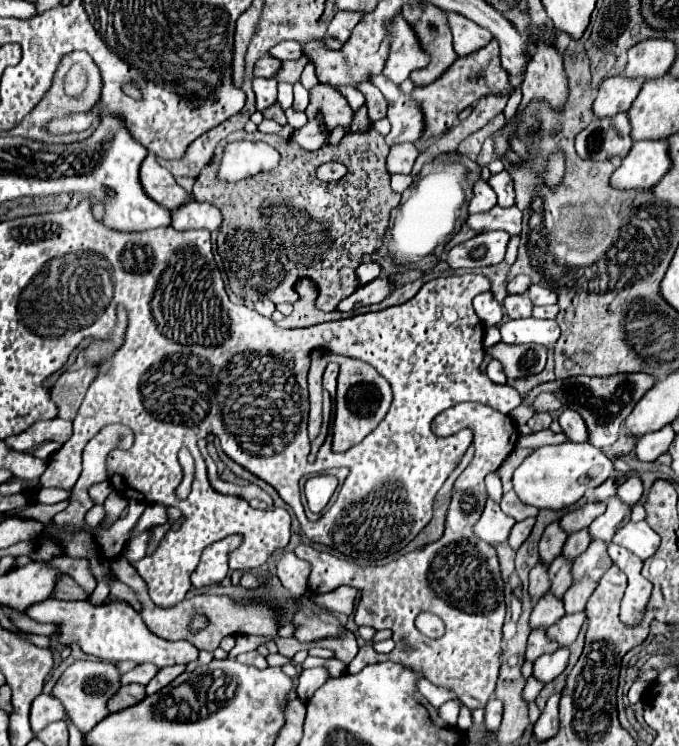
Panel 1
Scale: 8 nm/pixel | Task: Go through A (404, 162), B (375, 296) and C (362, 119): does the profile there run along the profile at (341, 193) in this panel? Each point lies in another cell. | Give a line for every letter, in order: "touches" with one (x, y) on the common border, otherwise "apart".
A: touches (386, 163)
B: touches (347, 296)
C: touches (361, 131)

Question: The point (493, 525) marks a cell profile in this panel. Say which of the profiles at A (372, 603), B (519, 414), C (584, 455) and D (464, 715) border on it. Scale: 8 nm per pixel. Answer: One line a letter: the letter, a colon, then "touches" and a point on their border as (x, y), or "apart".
A: touches (476, 522)
B: apart
C: apart
D: apart

